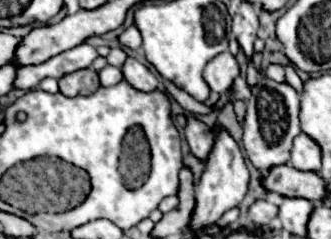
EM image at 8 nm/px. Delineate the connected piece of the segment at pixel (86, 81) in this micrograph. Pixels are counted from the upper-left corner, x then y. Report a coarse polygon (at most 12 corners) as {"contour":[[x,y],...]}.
{"contour":[[91,67],[63,75],[59,89],[67,97],[91,95],[101,87]]}

